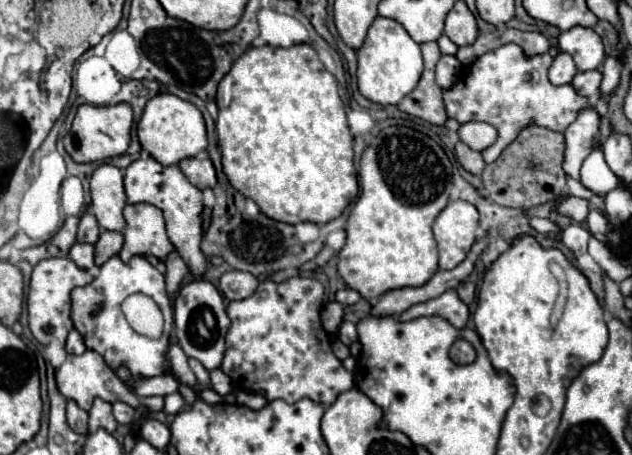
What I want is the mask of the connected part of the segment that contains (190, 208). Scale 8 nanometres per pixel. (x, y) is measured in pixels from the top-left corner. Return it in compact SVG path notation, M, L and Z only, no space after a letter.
M153 157L133 161L125 169L125 193L127 193L127 203L149 203L163 211L167 233L171 243L177 247L177 253L183 257L193 277L203 277L209 259L205 257L205 253L201 253L201 237L203 237L201 219L199 219L199 213L203 209L201 191L187 181L179 165L163 167Z

